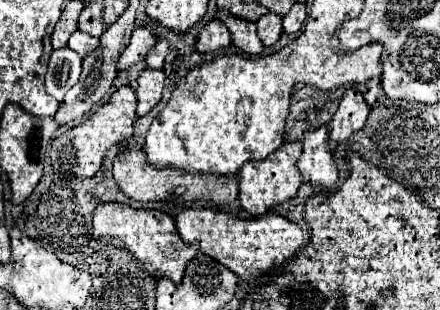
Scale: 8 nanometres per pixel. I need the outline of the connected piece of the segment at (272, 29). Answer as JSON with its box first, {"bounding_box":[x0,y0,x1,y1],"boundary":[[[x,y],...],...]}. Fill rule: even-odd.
{"bounding_box":[256,14,282,46],"boundary":[[[264,14],[264,18],[260,18],[256,22],[258,26],[258,38],[262,40],[264,46],[272,46],[280,36],[282,36],[282,18],[278,14]]]}

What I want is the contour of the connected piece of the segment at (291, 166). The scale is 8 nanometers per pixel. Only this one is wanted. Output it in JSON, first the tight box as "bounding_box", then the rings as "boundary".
{"bounding_box":[238,142,302,216],"boundary":[[[284,142],[276,152],[272,152],[268,158],[264,160],[254,160],[248,162],[240,168],[238,174],[238,182],[240,182],[240,206],[250,214],[250,216],[262,216],[266,212],[270,212],[274,206],[284,204],[286,200],[290,200],[292,196],[296,196],[302,180],[300,180],[300,172],[296,168],[296,162],[302,154],[302,142]]]}

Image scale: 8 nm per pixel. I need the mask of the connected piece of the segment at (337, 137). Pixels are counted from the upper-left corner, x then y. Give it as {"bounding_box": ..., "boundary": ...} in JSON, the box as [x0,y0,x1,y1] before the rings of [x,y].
{"bounding_box":[330,88,370,146],"boundary":[[[348,88],[340,100],[340,106],[330,122],[330,142],[334,146],[346,142],[354,132],[364,128],[364,122],[368,118],[370,108],[366,106],[360,92],[354,88]]]}

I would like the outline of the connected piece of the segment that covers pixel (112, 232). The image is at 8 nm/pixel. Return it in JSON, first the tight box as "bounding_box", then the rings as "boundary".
{"bounding_box":[94,204,200,284],"boundary":[[[100,204],[94,210],[94,236],[106,240],[114,248],[130,252],[154,278],[170,278],[178,284],[188,262],[200,252],[196,244],[184,244],[172,216],[158,210],[136,210],[124,204]]]}

